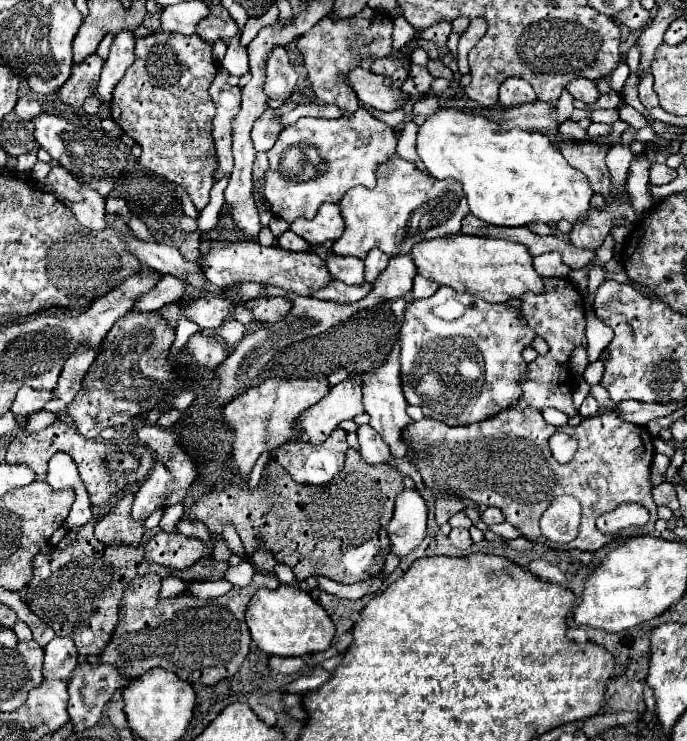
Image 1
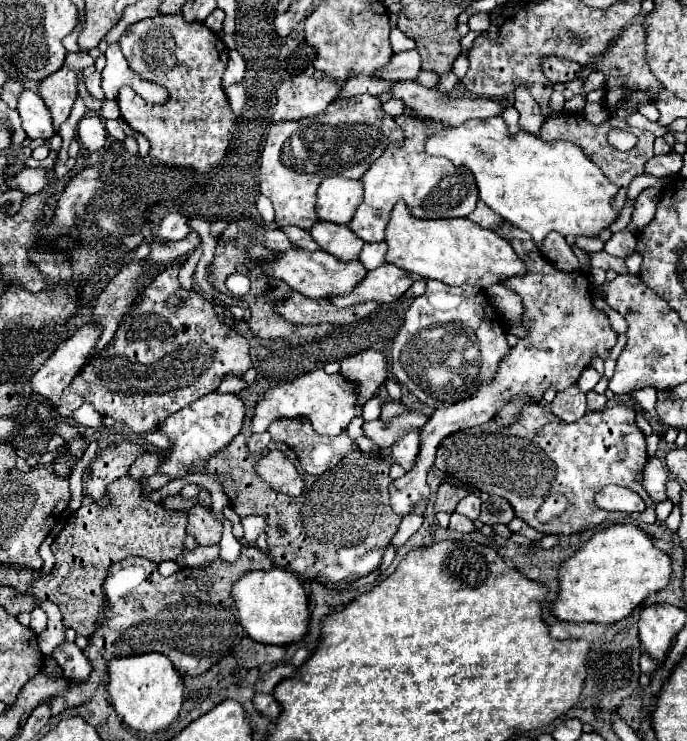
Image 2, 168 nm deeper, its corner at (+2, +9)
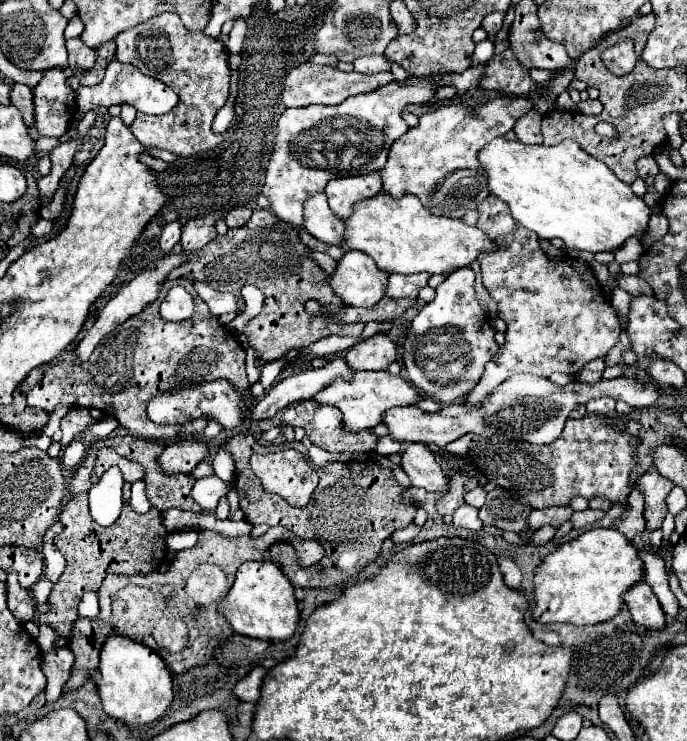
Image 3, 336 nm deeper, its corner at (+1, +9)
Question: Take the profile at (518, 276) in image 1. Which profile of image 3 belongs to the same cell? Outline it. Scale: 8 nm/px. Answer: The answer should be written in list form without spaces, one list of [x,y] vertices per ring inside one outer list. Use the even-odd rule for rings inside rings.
[[[377,194],[371,200],[363,200],[363,204],[355,206],[355,216],[351,216],[351,220],[345,220],[347,224],[347,248],[351,250],[361,250],[367,256],[371,256],[375,260],[375,264],[379,266],[379,270],[383,272],[397,272],[397,274],[417,274],[417,272],[427,272],[427,274],[441,274],[441,276],[449,276],[451,272],[459,270],[459,268],[467,268],[471,266],[481,252],[493,252],[497,250],[497,244],[477,226],[469,226],[461,220],[453,220],[453,218],[439,218],[439,216],[431,216],[423,204],[419,202],[417,196],[403,196],[401,200],[391,200],[391,196],[387,194]]]

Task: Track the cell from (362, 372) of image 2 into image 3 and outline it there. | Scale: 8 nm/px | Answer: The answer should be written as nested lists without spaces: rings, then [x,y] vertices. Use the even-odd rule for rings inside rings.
[[[375,334],[355,344],[345,360],[351,370],[387,370],[395,356],[395,344],[385,334]]]

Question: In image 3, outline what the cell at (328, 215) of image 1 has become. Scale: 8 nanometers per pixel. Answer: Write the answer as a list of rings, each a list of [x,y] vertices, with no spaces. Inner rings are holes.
[[[379,172],[367,176],[351,176],[351,178],[337,178],[325,186],[325,194],[329,200],[329,208],[339,220],[347,220],[353,214],[357,202],[373,198],[381,190]]]

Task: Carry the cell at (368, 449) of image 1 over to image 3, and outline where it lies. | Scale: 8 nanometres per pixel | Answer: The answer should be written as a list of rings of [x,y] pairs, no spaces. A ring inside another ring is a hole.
[[[519,374],[511,376],[511,380],[505,380],[499,388],[495,388],[495,392],[487,396],[487,400],[483,402],[483,408],[455,402],[435,414],[429,414],[419,410],[417,406],[405,406],[387,410],[381,422],[389,428],[389,436],[399,442],[423,442],[433,446],[445,446],[447,442],[457,440],[457,436],[473,432],[481,436],[505,434],[513,440],[525,440],[531,444],[551,444],[561,434],[565,420],[569,418],[569,412],[577,404],[587,404],[589,400],[601,396],[621,398],[629,406],[649,406],[659,400],[659,388],[653,382],[641,384],[635,378],[625,376],[613,380],[599,380],[595,384],[571,382],[567,386],[557,386],[549,378]]]

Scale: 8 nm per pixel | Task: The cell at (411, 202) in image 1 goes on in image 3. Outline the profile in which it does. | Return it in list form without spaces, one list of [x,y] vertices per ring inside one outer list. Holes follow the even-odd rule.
[[[497,98],[493,102],[477,106],[477,116],[471,116],[469,108],[461,104],[449,104],[421,114],[419,124],[409,128],[409,132],[403,134],[399,140],[395,140],[395,144],[391,146],[389,160],[381,170],[381,182],[383,182],[381,192],[389,194],[393,200],[399,200],[405,194],[417,194],[417,198],[431,214],[447,218],[463,218],[469,210],[475,210],[489,196],[485,178],[487,172],[481,168],[477,152],[493,138],[507,134],[515,126],[515,122],[527,110],[531,110],[531,106],[533,104],[527,98]]]

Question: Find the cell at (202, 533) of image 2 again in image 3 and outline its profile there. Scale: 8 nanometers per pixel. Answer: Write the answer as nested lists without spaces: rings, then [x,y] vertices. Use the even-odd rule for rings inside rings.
[[[277,525],[270,527],[262,536],[239,536],[225,538],[211,530],[199,532],[199,552],[197,544],[189,550],[177,552],[165,574],[133,574],[133,576],[117,576],[109,574],[99,588],[99,604],[101,612],[97,618],[79,618],[73,626],[73,648],[75,662],[71,668],[71,676],[63,686],[63,694],[75,692],[87,678],[91,678],[93,670],[99,668],[99,652],[109,636],[127,636],[151,650],[155,650],[169,666],[173,674],[183,674],[191,668],[207,664],[215,648],[219,648],[225,640],[229,640],[235,632],[227,618],[217,612],[219,602],[229,592],[235,580],[235,570],[245,560],[263,560],[265,551],[279,541],[288,541],[295,545],[298,563],[301,566],[312,566],[323,558],[323,548],[315,540],[297,540],[289,530]]]

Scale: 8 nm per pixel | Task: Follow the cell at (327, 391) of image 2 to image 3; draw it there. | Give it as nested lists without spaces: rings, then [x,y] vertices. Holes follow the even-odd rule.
[[[387,370],[381,372],[353,372],[351,380],[337,378],[333,384],[325,386],[313,396],[319,404],[331,404],[343,414],[343,428],[347,432],[367,430],[379,424],[379,416],[393,406],[411,406],[421,400],[419,392],[401,376],[391,376]]]

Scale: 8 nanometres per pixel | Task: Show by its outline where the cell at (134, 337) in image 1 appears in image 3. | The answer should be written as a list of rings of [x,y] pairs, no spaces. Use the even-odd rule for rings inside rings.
[[[169,280],[163,288],[171,288],[175,284],[185,284],[197,302],[195,314],[189,320],[175,324],[159,316],[159,304],[165,298],[165,290],[161,290],[161,296],[155,302],[147,304],[137,316],[131,316],[125,324],[119,326],[119,342],[105,340],[113,350],[113,364],[107,364],[105,368],[63,368],[61,362],[57,362],[53,368],[51,364],[43,380],[39,380],[39,384],[27,392],[27,404],[49,414],[57,406],[97,408],[103,414],[113,416],[123,428],[141,438],[167,440],[177,434],[177,428],[159,426],[147,416],[147,404],[155,396],[217,378],[229,380],[239,392],[247,390],[249,380],[245,374],[245,350],[239,340],[227,328],[223,330],[219,320],[209,312],[207,304],[197,296],[191,280]],[[115,352],[119,354],[117,362]]]

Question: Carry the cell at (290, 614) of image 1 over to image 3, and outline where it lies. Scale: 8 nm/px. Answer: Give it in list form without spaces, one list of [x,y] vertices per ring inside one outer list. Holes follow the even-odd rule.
[[[245,562],[243,566],[239,566],[235,584],[221,600],[219,612],[231,622],[237,634],[269,642],[289,640],[299,624],[295,586],[275,562]]]

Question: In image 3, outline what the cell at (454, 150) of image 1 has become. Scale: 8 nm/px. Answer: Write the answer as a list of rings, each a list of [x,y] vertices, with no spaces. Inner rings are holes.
[[[501,136],[488,144],[480,150],[478,159],[489,176],[489,192],[503,200],[511,208],[513,218],[539,234],[539,238],[561,238],[567,248],[587,250],[593,254],[619,248],[629,236],[639,236],[639,240],[643,238],[651,214],[643,198],[637,198],[631,192],[631,186],[621,182],[603,162],[589,156],[575,140],[563,140],[555,146],[529,146]]]

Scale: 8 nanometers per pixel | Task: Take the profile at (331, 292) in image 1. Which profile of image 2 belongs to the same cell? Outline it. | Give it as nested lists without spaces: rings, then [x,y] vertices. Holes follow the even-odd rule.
[[[382,264],[382,268],[376,268],[366,274],[366,278],[346,296],[334,296],[332,302],[338,308],[346,308],[352,304],[362,304],[368,300],[374,302],[396,302],[404,292],[412,286],[412,278],[408,272],[392,266]]]

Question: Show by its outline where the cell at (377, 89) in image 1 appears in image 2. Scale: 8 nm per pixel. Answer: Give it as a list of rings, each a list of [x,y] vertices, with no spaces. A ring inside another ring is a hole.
[[[412,80],[394,82],[392,94],[396,98],[402,98],[406,106],[412,110],[412,114],[442,122],[446,126],[458,126],[474,118],[500,116],[504,110],[500,102],[490,98],[476,98],[476,100],[442,98],[436,90],[424,88]]]

